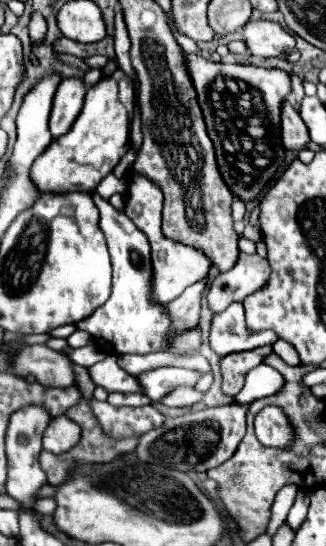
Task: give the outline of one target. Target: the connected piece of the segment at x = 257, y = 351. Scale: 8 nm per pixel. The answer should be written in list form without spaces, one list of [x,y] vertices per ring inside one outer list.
[[[260,346],[260,348],[254,348],[250,352],[236,352],[236,354],[230,354],[226,358],[222,358],[220,366],[222,366],[222,390],[226,394],[232,394],[236,396],[242,386],[244,386],[244,380],[246,380],[246,374],[260,366],[264,362],[266,356],[272,354],[272,346]]]

